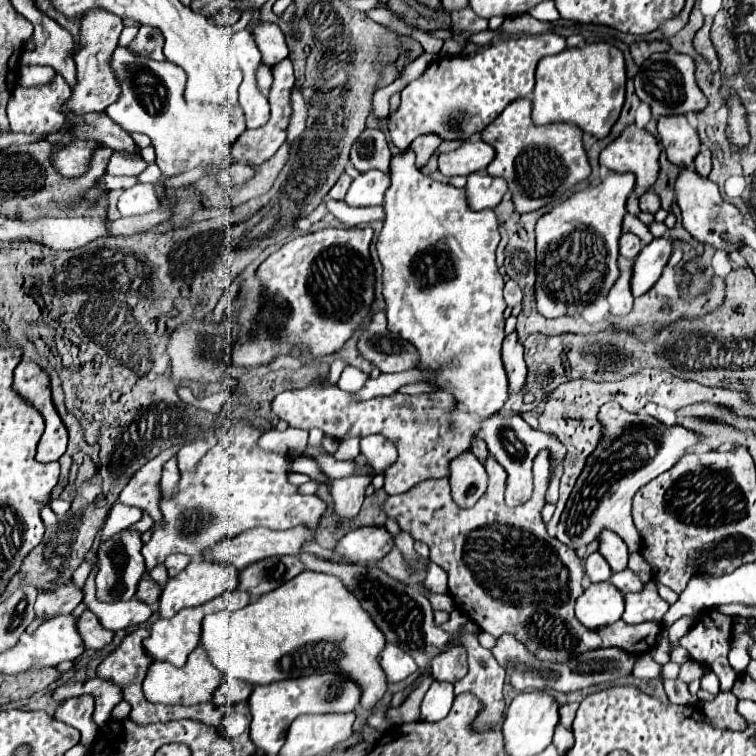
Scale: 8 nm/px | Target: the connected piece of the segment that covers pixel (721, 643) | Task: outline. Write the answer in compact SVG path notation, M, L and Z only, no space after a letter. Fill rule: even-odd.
M716 607L712 608L712 611L711 609L705 611L703 615L705 614L708 616L698 616L696 624L688 630L686 636L682 636L678 640L678 644L688 650L690 658L694 662L700 662L702 666L708 666L720 678L720 688L722 690L732 690L734 682L738 680L738 672L728 662L728 650L730 650L730 638L732 638L734 618L722 614Z

